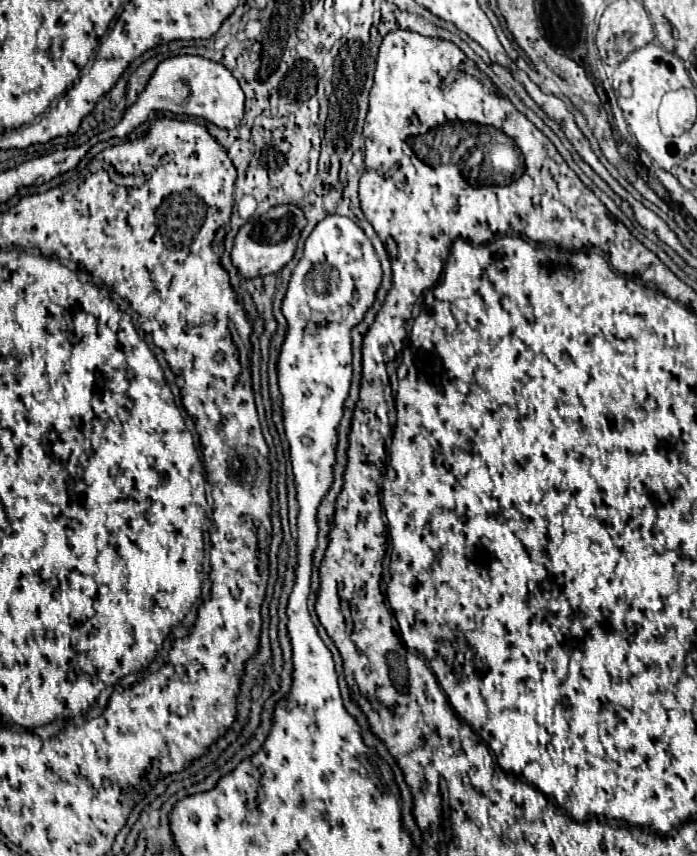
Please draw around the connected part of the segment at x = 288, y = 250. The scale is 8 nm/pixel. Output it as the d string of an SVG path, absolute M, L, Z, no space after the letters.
M295 204L275 206L269 212L265 212L263 216L249 220L239 230L233 252L231 252L233 264L239 268L239 274L243 274L247 278L255 278L255 276L267 276L267 274L279 272L293 258L297 240L305 226L307 226L307 216Z

